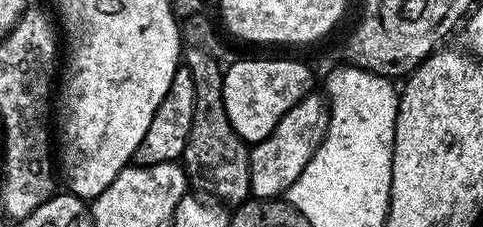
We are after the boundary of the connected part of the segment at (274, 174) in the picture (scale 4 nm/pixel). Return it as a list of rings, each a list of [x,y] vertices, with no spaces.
[[[310,92],[266,136],[266,140],[255,143],[248,151],[250,160],[250,194],[252,198],[280,198],[302,176],[302,168],[310,164],[310,156],[322,143],[328,131],[328,103],[319,93]]]

